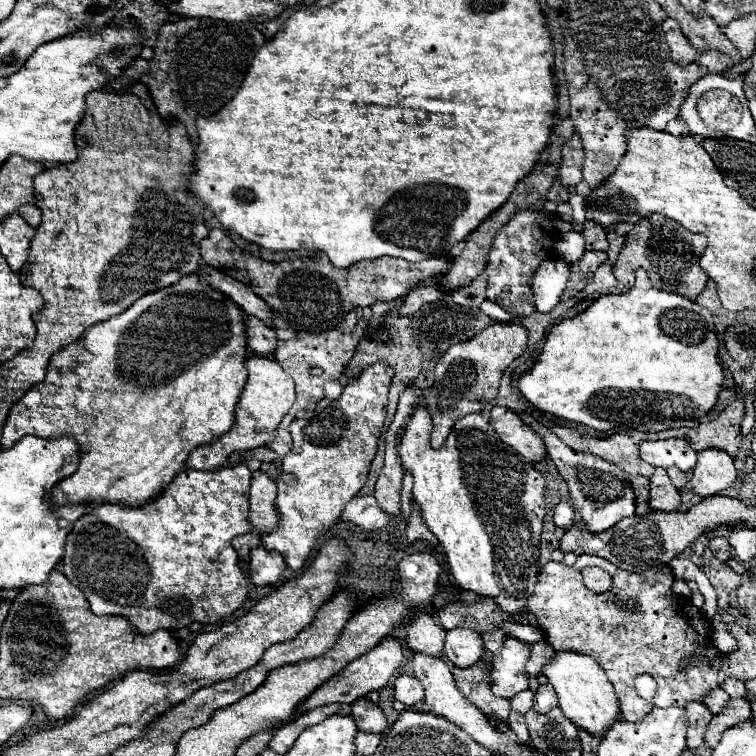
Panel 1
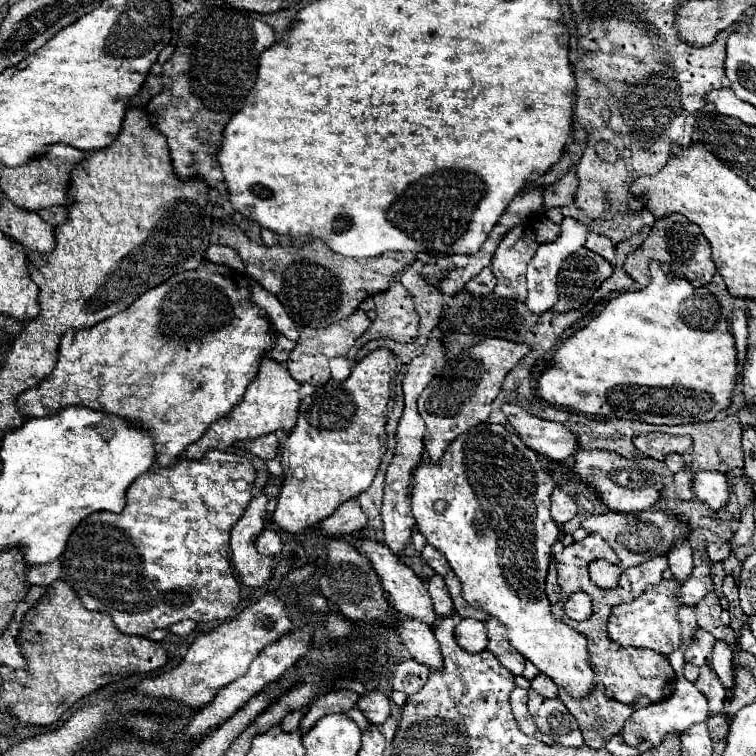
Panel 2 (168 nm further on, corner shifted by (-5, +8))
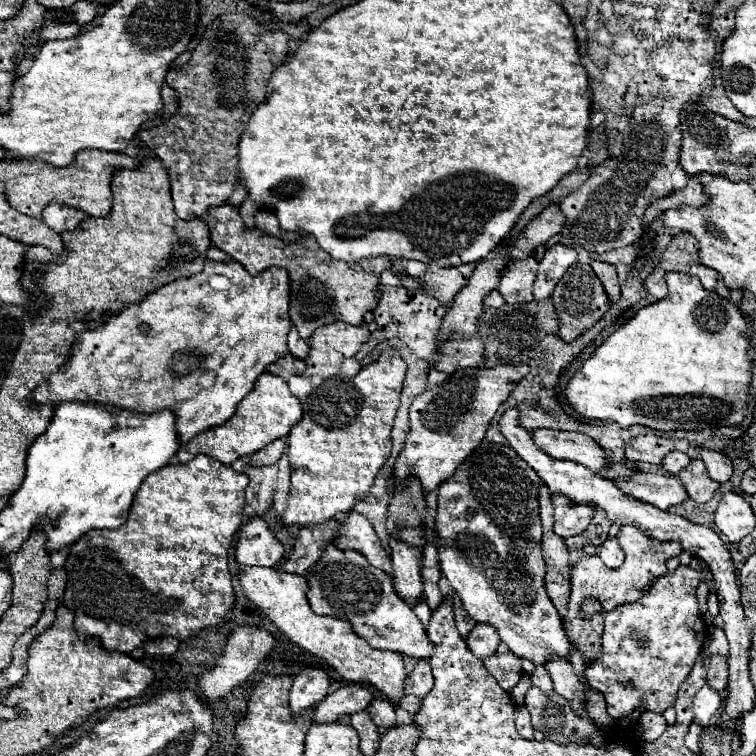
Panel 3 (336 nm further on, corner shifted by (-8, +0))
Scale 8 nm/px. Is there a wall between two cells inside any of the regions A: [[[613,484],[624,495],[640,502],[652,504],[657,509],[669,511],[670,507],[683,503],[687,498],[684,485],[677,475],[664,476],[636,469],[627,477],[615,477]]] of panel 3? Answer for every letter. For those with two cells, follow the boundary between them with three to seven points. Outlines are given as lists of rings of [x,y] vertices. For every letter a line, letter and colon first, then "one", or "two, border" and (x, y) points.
A: one

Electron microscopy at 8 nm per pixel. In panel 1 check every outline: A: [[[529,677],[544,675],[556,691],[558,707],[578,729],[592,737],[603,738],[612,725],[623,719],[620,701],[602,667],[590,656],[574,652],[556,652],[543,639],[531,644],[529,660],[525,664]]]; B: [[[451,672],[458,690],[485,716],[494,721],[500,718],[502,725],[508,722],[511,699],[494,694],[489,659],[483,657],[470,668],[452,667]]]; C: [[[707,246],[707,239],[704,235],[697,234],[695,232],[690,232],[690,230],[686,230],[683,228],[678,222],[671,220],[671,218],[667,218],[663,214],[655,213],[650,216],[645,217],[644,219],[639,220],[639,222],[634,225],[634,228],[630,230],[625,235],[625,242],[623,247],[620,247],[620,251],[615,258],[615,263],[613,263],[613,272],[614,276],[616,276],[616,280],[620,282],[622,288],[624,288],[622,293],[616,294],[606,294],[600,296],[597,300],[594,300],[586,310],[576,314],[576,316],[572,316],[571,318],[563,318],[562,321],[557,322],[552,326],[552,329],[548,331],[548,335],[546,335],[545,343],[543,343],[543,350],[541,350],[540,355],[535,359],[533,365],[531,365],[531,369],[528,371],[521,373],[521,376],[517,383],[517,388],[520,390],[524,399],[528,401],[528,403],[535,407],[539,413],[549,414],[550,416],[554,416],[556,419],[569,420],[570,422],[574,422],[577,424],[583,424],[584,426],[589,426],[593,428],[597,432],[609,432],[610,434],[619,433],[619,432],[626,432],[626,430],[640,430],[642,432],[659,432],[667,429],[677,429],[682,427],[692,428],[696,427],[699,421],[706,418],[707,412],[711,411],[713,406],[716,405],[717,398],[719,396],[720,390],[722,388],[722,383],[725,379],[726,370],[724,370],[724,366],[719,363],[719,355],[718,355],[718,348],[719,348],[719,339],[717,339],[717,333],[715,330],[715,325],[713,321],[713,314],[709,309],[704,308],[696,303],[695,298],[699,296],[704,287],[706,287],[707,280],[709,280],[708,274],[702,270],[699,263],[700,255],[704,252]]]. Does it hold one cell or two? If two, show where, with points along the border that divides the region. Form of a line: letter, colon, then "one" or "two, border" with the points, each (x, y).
A: two, border (556, 652), (552, 659), (540, 670), (541, 673)
B: one
C: two, border (624, 290), (634, 283), (635, 271), (642, 268), (655, 287), (675, 292), (694, 301)

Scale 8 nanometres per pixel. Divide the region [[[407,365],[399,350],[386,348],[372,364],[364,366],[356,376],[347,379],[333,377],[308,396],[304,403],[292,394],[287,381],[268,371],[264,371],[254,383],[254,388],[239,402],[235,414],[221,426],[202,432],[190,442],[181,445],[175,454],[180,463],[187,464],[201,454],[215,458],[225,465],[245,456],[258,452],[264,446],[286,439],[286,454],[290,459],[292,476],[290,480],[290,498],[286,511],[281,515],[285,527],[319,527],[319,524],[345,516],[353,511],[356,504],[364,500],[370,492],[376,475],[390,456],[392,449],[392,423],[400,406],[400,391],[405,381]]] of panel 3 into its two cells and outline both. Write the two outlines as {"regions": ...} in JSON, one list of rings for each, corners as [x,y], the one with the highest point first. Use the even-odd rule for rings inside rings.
{"regions":[[[[386,348],[385,351],[382,351],[382,354],[376,361],[373,361],[372,364],[364,366],[356,374],[356,376],[347,379],[341,379],[340,377],[333,377],[326,382],[323,382],[320,386],[315,387],[314,391],[308,396],[307,400],[302,403],[303,416],[300,419],[300,423],[295,424],[295,427],[292,428],[288,437],[286,437],[287,449],[286,454],[288,459],[290,459],[290,468],[292,469],[292,476],[290,480],[290,498],[288,498],[288,506],[286,506],[286,511],[281,515],[281,520],[285,527],[299,526],[300,528],[308,527],[319,527],[319,524],[329,523],[330,521],[345,516],[349,514],[350,511],[353,511],[353,508],[356,507],[356,504],[360,503],[361,500],[364,500],[368,492],[370,492],[376,475],[380,472],[380,468],[384,467],[384,463],[388,460],[390,456],[390,451],[392,449],[392,440],[391,431],[392,423],[398,412],[400,406],[400,391],[402,390],[402,383],[405,381],[405,375],[407,372],[407,365],[404,362],[402,355],[399,354],[399,350]]],[[[264,371],[250,393],[239,402],[235,414],[228,422],[202,432],[190,442],[181,445],[175,455],[183,464],[187,464],[195,456],[205,454],[222,464],[231,465],[237,459],[250,456],[278,439],[286,439],[295,424],[300,423],[302,416],[302,403],[289,390],[287,381]]]]}

